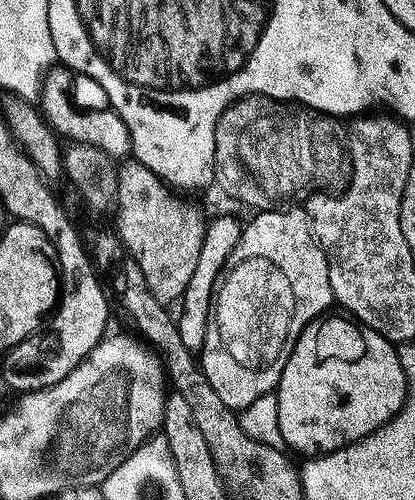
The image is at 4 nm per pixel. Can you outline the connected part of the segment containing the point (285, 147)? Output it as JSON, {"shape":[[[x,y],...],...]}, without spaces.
{"shape":[[[248,96],[227,109],[217,122],[215,135],[215,184],[227,196],[236,196],[243,204],[255,208],[256,213],[282,209],[298,196],[327,194],[343,180],[343,167],[349,164],[345,140],[339,137],[338,119],[315,112],[311,108],[290,102],[274,100],[268,96]]]}

